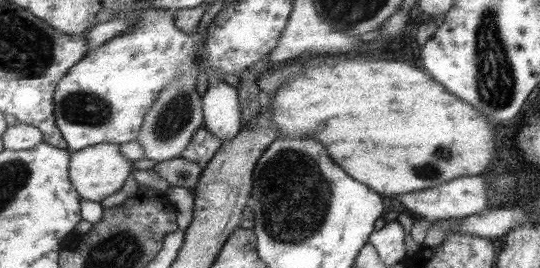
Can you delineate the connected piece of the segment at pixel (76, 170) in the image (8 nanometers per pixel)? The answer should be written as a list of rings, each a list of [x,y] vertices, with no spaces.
[[[103,143],[96,146],[88,146],[78,151],[72,151],[69,159],[70,181],[79,197],[94,203],[101,202],[105,197],[116,194],[122,187],[126,175],[130,173],[132,160],[120,155],[118,146],[113,143]]]

